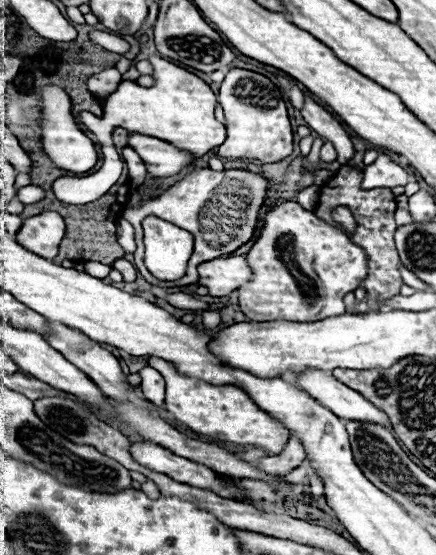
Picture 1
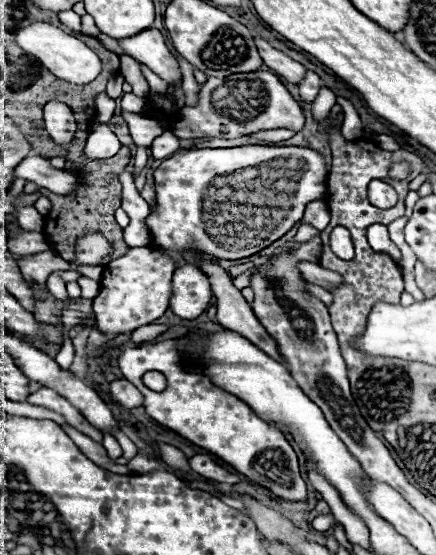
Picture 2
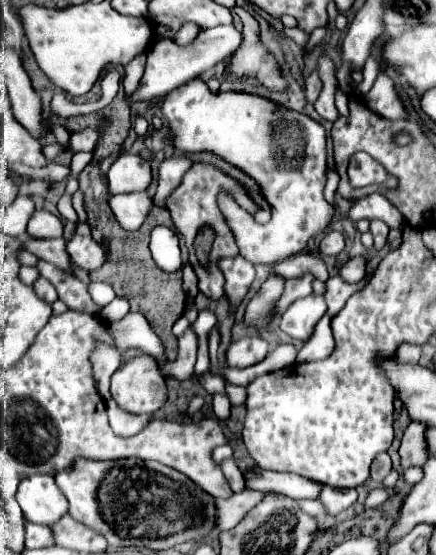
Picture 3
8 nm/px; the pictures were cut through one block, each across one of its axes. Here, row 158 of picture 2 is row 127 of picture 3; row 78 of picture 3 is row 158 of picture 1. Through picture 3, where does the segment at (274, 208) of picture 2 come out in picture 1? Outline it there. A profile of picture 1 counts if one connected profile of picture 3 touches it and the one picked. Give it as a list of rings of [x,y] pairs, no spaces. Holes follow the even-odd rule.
[[[148,56],[148,62],[154,66],[152,78],[156,84],[152,88],[142,88],[128,80],[122,82],[104,102],[104,120],[114,128],[170,142],[178,150],[184,150],[192,154],[192,158],[200,160],[210,150],[210,143],[223,143],[227,137],[226,128],[215,118],[214,92],[204,80],[160,56]]]

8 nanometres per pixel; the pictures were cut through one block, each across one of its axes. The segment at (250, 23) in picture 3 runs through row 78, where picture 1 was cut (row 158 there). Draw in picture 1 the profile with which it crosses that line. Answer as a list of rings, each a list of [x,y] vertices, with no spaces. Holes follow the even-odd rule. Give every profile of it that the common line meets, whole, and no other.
[[[232,68],[218,94],[218,102],[224,108],[228,138],[218,146],[222,158],[258,158],[264,164],[280,162],[294,152],[292,126],[286,112],[286,102],[280,90],[262,74]]]

